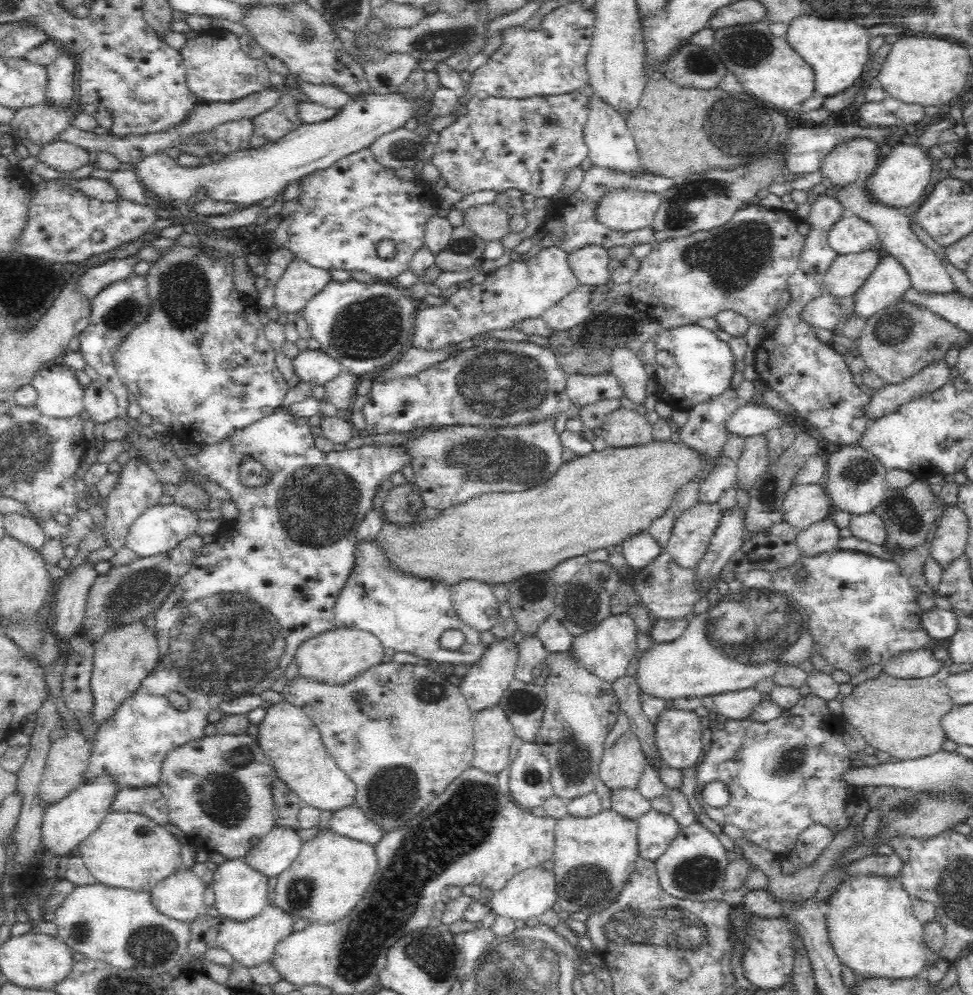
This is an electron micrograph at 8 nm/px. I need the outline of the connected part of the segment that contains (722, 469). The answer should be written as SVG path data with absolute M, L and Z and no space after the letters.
M721 455L709 470L710 474L704 478L699 501L718 502L724 490L728 490L738 482L737 472L737 462Z

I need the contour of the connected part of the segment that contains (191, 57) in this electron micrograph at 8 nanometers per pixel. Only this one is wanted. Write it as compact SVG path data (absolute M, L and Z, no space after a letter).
M212 28L200 32L196 38L188 39L180 48L186 63L186 79L189 90L204 102L233 103L272 86L271 71L265 61L250 57L238 41L240 37L232 31Z

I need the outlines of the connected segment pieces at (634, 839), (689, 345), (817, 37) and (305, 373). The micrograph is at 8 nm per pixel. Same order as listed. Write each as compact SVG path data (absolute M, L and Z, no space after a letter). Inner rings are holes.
M602 809L592 816L572 816L568 813L564 818L557 819L555 834L555 848L553 852L553 868L556 873L557 904L567 913L583 912L588 915L605 912L615 904L630 878L636 870L639 859L638 823L637 819L628 819L612 809Z
M692 323L658 330L641 346L637 355L642 362L654 366L651 389L659 400L670 404L674 410L697 408L713 396L722 394L729 387L734 373L734 357L729 344L719 339L711 330ZM662 350L674 356L672 366L662 366L656 360L656 354Z
M803 15L788 24L785 39L814 71L814 95L822 98L834 96L850 88L860 76L869 60L867 28L854 21L824 20L818 16Z
M320 349L300 351L292 360L294 374L300 382L323 386L341 371L341 366Z

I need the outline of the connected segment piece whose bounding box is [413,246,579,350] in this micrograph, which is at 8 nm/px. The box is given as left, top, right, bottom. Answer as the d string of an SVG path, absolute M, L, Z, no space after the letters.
M550 246L543 248L534 256L520 261L503 260L496 265L494 271L487 272L484 282L471 285L469 288L459 288L442 305L419 306L415 313L413 346L426 350L438 350L474 338L477 334L489 330L508 329L515 322L540 317L545 310L560 302L564 296L568 296L579 285L574 271L570 268L568 255L566 250Z

